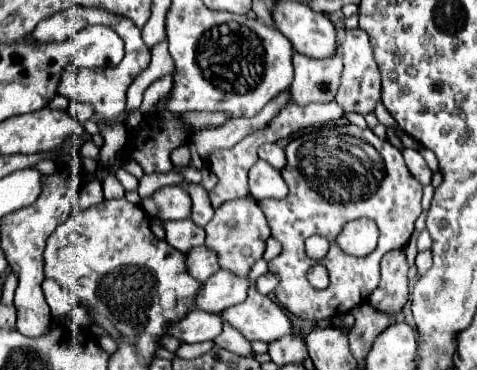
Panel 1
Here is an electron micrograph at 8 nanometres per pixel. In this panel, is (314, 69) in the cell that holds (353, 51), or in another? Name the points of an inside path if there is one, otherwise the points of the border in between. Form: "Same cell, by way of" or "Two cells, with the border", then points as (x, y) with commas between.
Two cells, with the border (335, 101), (335, 97), (337, 96), (337, 89), (340, 83), (340, 78), (343, 72), (343, 54), (341, 53), (341, 48), (338, 46)

